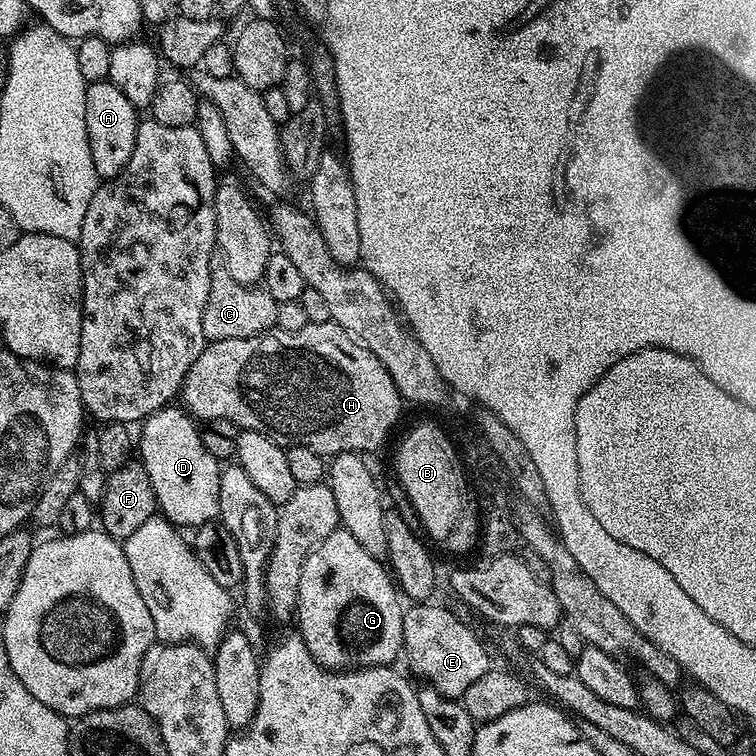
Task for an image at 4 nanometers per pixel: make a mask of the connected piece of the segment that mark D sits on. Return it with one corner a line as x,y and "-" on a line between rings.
183,407
159,408
138,432
138,460
154,486
159,511
177,526
199,526
220,515
221,461
206,450
197,421

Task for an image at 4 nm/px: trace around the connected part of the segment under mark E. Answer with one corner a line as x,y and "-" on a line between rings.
416,602
404,608
402,656
412,667
411,675
416,675
427,687
437,688
444,696
463,698
471,684
490,671
494,661
488,657
475,630
466,621
459,620
450,609
436,603

